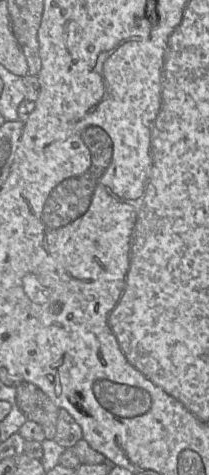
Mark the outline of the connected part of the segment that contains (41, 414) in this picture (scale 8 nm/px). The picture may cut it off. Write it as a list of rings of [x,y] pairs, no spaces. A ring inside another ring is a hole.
[[[23,380],[16,387],[16,404],[28,420],[42,426],[47,439],[55,438],[59,408],[42,389]]]

